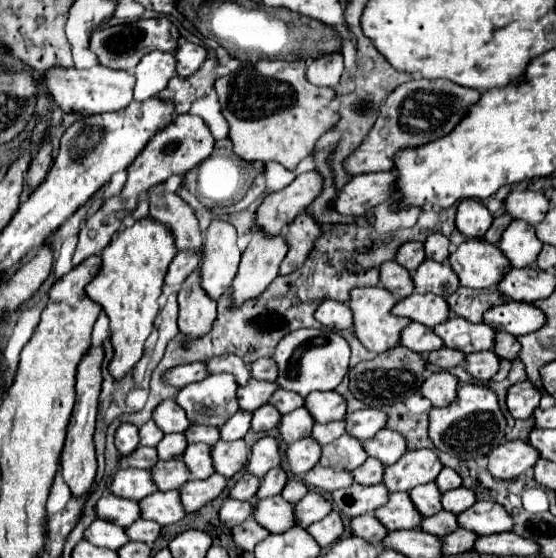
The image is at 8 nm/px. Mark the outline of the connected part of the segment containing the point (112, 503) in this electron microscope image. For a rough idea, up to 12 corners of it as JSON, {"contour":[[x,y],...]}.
{"contour":[[113,495],[95,505],[99,519],[129,527],[139,519],[135,501]]}

